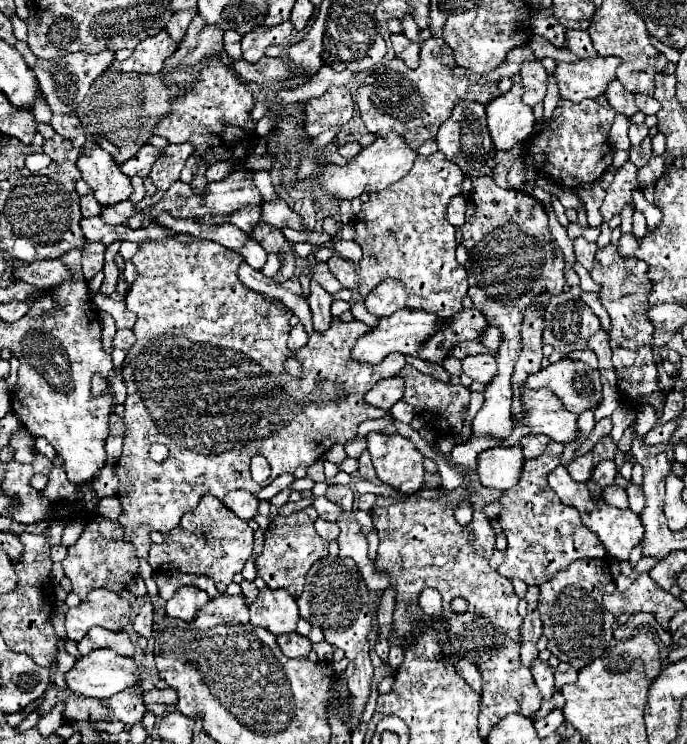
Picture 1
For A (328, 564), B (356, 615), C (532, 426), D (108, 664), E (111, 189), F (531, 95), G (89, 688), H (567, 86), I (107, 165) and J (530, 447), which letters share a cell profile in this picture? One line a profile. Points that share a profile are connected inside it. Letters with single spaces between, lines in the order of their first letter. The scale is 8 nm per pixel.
A B
C
D G
E I
F
H
J

